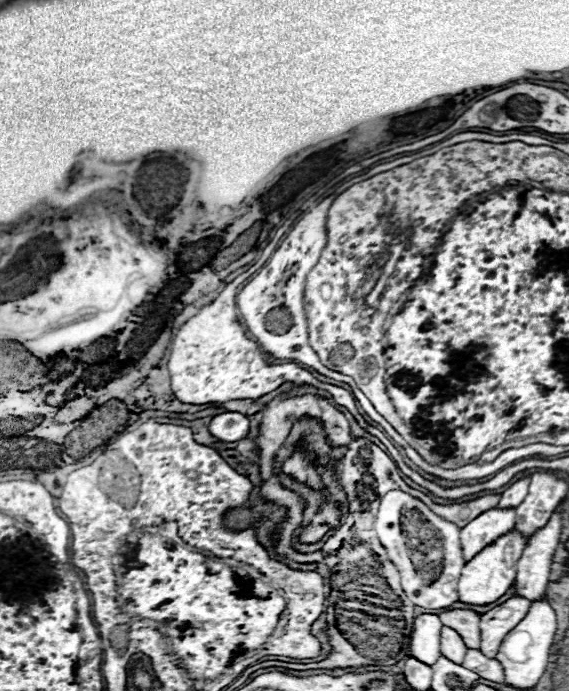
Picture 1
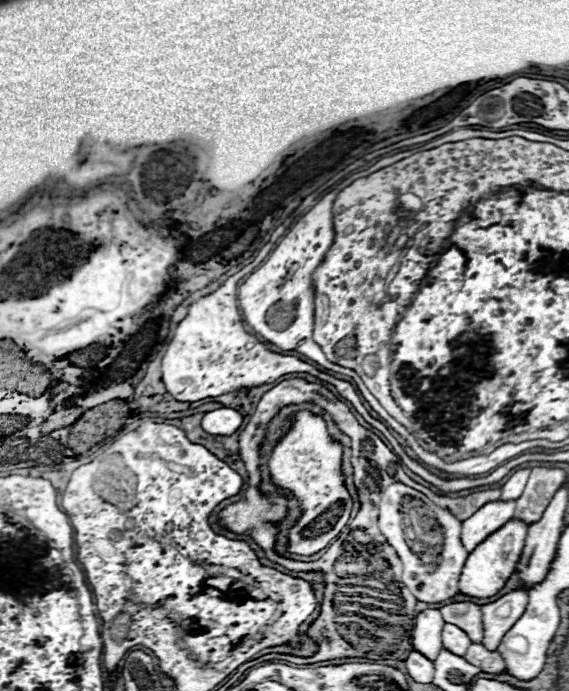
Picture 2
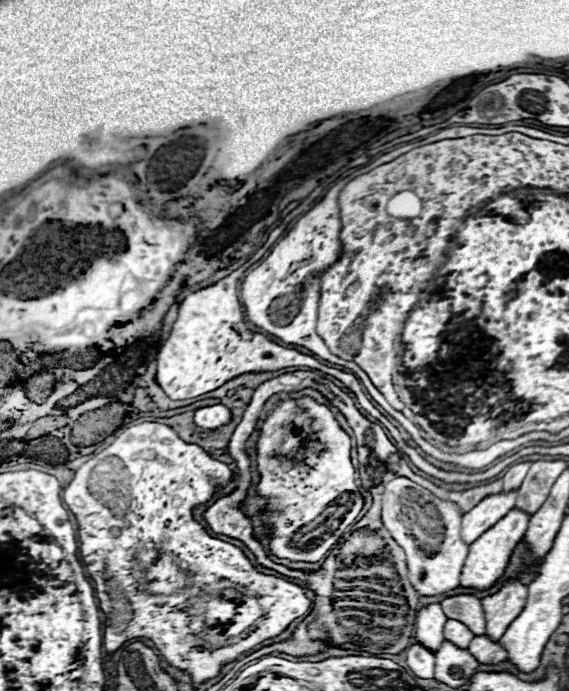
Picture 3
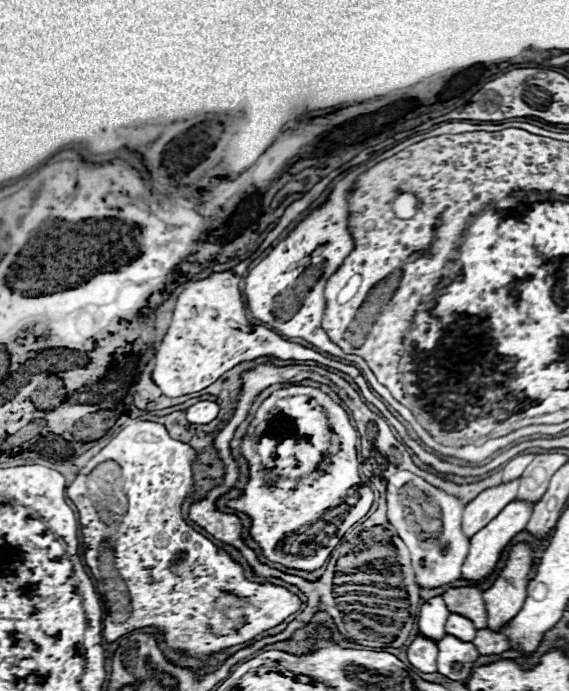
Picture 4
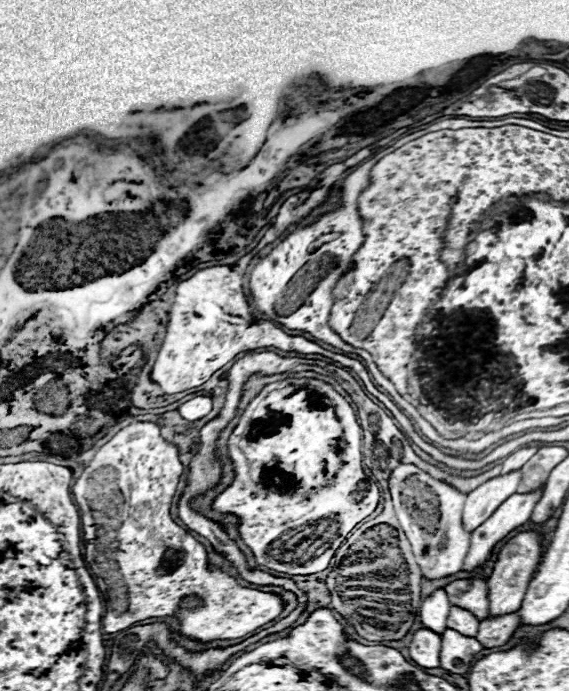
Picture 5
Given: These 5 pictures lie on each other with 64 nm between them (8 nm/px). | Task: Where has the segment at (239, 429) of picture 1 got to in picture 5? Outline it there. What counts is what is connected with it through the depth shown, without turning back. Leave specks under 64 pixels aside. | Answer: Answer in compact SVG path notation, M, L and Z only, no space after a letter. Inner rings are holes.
M194 396L192 400L188 400L188 402L178 406L180 416L190 420L190 422L206 416L210 410L212 410L212 400L208 396Z

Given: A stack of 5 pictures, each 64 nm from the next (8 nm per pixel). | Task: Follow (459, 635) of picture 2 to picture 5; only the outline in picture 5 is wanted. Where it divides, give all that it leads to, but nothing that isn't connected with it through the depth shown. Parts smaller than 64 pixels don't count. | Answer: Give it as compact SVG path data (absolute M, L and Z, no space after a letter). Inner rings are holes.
M452 606L446 626L458 630L460 634L476 636L476 632L478 632L478 618L470 610L462 610L458 606Z

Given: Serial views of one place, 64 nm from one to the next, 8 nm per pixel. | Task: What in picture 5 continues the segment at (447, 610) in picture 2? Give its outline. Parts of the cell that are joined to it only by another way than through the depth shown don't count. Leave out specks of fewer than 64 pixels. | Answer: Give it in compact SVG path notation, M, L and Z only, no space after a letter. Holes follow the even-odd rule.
M460 578L446 586L446 594L452 604L472 610L476 618L484 620L488 616L488 582L484 578Z

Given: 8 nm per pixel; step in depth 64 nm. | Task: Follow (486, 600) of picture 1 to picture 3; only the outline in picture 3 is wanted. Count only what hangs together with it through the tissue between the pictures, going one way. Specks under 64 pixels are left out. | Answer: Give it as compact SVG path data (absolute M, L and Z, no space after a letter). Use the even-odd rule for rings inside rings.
M500 522L486 530L474 544L470 544L468 558L460 576L460 584L466 588L486 590L502 576L502 536Z

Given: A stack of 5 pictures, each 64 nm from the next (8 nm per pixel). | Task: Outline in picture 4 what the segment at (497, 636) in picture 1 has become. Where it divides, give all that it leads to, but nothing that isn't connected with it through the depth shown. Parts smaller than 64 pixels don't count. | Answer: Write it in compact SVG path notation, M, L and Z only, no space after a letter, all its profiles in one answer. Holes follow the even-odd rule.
M516 542L510 546L504 568L500 568L492 586L484 592L486 612L488 612L488 628L500 628L504 622L512 620L524 600L528 574L534 562L534 548L526 542Z

